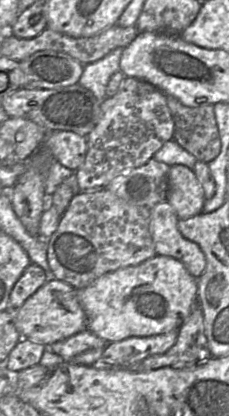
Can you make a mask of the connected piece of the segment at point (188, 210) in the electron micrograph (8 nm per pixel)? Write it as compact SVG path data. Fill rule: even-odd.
M181 164L171 166L167 201L173 206L179 219L202 213L206 198L192 169Z

